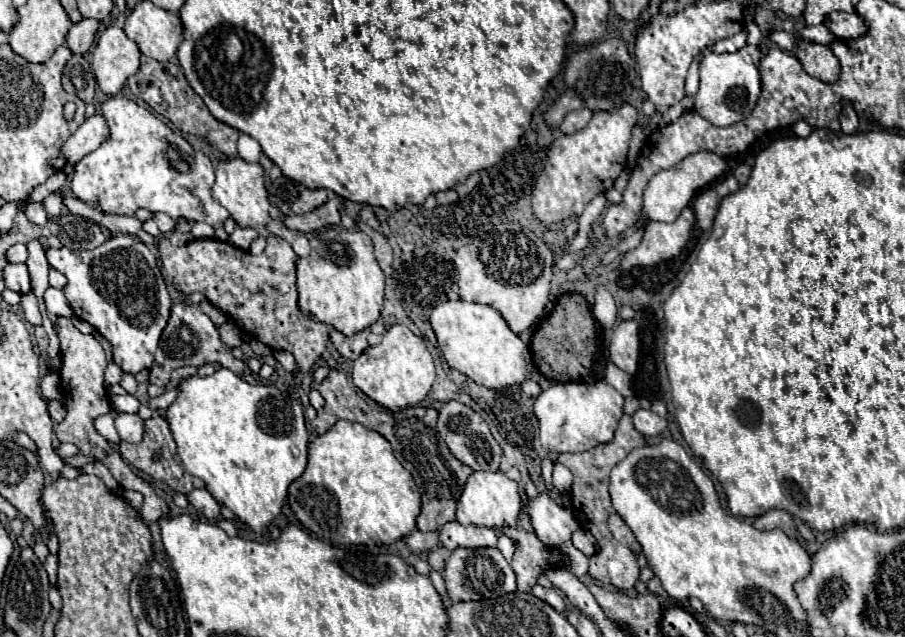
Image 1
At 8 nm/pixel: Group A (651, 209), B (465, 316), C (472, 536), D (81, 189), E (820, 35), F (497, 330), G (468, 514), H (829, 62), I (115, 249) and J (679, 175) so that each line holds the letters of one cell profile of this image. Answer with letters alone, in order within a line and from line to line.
A J
B F
C
D
E
G
H
I

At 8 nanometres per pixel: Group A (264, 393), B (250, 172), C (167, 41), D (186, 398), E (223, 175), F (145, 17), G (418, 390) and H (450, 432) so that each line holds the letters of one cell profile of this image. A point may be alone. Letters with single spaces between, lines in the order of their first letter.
A D
B E
C F
G
H

